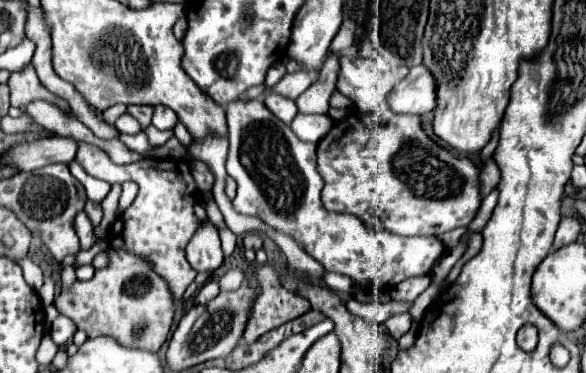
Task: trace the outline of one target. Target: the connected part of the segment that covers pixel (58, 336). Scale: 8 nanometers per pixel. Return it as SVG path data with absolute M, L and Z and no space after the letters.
M57 316L51 324L51 338L57 346L61 346L75 334L75 330L75 324L67 316Z

